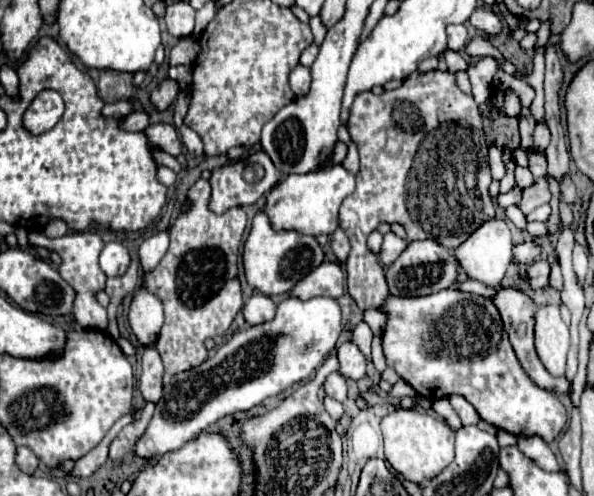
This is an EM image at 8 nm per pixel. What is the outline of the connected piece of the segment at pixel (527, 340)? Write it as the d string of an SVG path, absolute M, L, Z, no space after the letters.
M503 287L499 289L495 295L493 295L493 303L495 307L499 309L501 313L501 319L503 319L503 325L505 325L505 331L509 335L509 341L517 353L517 359L519 363L523 365L523 369L527 371L527 375L543 389L549 389L549 391L557 391L557 393L569 393L569 381L565 377L553 377L545 367L543 363L539 361L537 353L535 353L535 343L533 343L533 327L535 327L535 309L537 305L533 303L533 299L519 291L519 289L511 289L511 287Z

